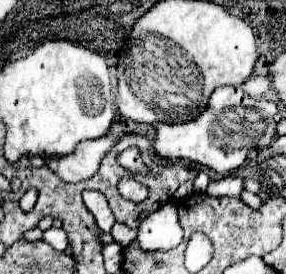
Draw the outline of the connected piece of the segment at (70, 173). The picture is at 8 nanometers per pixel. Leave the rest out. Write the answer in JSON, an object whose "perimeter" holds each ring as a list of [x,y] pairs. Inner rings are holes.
{"perimeter":[[[113,133],[113,137],[105,135],[105,137],[99,137],[99,139],[91,139],[91,141],[81,141],[73,153],[63,155],[59,161],[51,161],[47,165],[63,181],[79,183],[79,181],[89,179],[97,173],[99,161],[103,159],[105,153],[109,153],[109,149],[117,141],[119,141],[119,135],[115,135],[115,133]]]}

